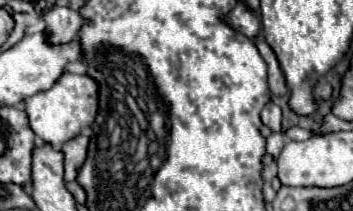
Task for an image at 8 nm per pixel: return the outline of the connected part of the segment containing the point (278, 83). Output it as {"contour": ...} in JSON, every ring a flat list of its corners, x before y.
{"contour":[[259,33,259,35,253,37,251,41,255,43,255,47,259,49,261,57,265,59,265,63,267,63,267,67,269,67,269,89,271,89,271,93,273,93,275,97,283,97,283,95,287,95,289,89,287,89,287,81,285,81,283,69,281,69,281,65,279,65,279,61,277,61,273,49,267,45,265,35]]}

